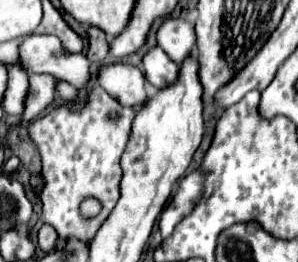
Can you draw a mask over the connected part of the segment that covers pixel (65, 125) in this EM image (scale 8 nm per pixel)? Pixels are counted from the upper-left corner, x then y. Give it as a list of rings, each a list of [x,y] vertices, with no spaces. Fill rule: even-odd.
[[[94,87],[86,97],[84,107],[56,107],[48,115],[28,123],[28,135],[42,157],[42,175],[46,177],[46,187],[40,195],[44,223],[52,225],[62,237],[76,237],[82,243],[92,241],[120,197],[120,157],[126,151],[132,133],[134,109],[120,107],[120,121],[116,125],[108,121],[110,111],[114,111],[114,99],[104,93],[104,89]],[[84,197],[96,197],[102,201],[98,217],[80,217],[78,207]]]

